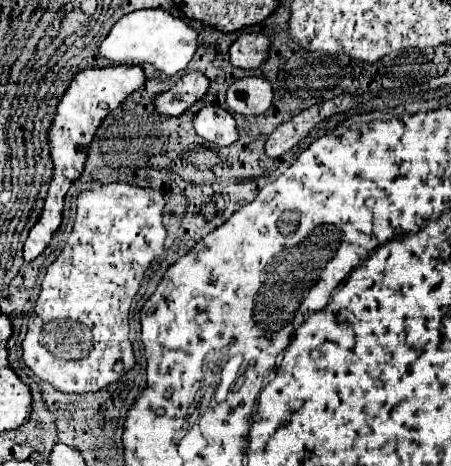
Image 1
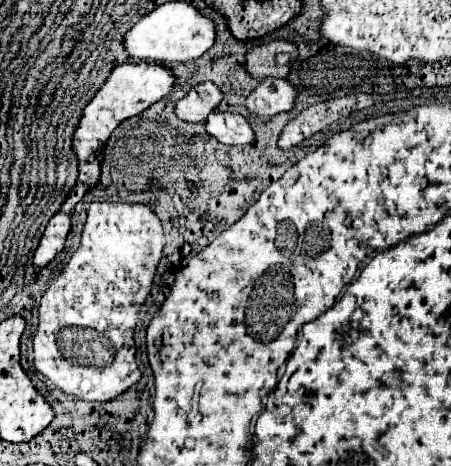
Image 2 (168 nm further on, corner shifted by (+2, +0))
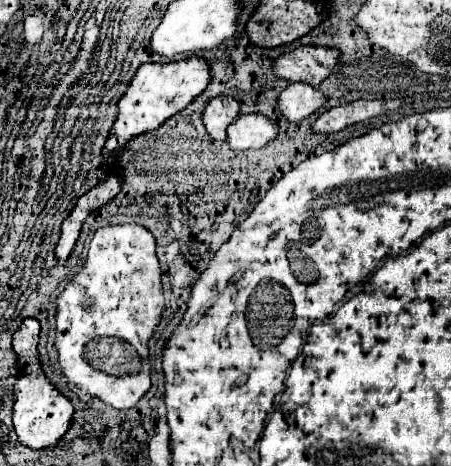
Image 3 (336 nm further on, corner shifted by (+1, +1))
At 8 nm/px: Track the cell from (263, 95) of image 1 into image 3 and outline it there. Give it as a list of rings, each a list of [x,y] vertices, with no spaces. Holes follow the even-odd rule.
[[[302,82],[290,84],[278,98],[278,106],[284,118],[290,122],[300,122],[310,118],[326,104],[328,104],[328,98],[320,90]]]

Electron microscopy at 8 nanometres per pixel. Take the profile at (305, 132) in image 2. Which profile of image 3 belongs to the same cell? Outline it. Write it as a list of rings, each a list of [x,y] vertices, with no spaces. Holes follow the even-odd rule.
[[[356,100],[350,104],[342,104],[336,108],[330,108],[328,112],[320,114],[312,126],[314,132],[338,132],[344,130],[346,126],[358,124],[358,122],[368,122],[372,116],[382,114],[384,110],[388,110],[388,106],[384,106],[378,100]]]

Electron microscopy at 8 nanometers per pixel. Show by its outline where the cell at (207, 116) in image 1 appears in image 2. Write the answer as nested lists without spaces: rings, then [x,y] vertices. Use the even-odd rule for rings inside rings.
[[[211,113],[205,121],[207,133],[223,145],[245,145],[253,141],[253,129],[243,115],[235,113]]]

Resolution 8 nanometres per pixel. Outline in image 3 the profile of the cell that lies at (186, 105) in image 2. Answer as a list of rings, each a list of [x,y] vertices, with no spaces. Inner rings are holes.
[[[218,96],[206,106],[202,122],[214,140],[224,142],[226,128],[228,124],[232,124],[232,120],[236,120],[236,116],[240,116],[240,104],[232,96]]]

